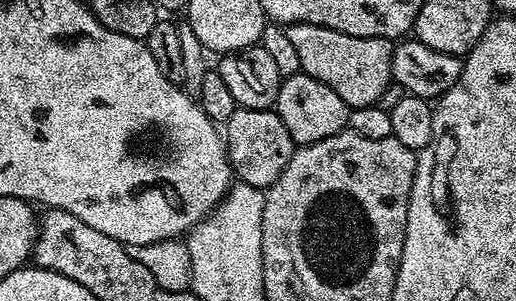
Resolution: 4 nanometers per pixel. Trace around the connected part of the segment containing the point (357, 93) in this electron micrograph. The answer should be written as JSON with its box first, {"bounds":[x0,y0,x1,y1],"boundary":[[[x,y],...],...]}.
{"bounds":[285,24,394,109],"boundary":[[[291,24],[285,28],[287,39],[295,46],[299,54],[299,66],[306,76],[323,82],[323,86],[331,86],[339,98],[348,104],[350,109],[362,108],[378,103],[388,88],[391,88],[393,78],[394,45],[383,38],[355,38],[351,34],[343,34],[339,30],[331,30],[314,24]]]}

